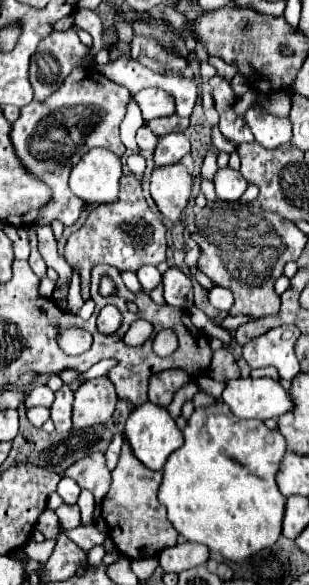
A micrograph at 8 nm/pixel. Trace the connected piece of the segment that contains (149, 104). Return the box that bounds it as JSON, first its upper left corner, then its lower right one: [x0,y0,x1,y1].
[133,89,175,121]

